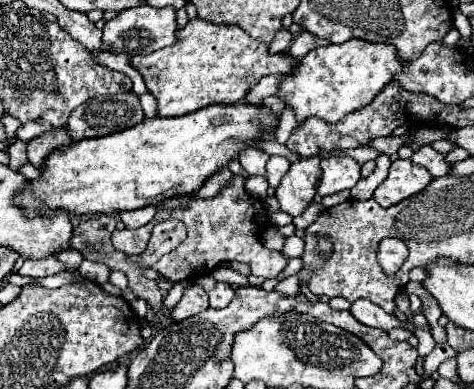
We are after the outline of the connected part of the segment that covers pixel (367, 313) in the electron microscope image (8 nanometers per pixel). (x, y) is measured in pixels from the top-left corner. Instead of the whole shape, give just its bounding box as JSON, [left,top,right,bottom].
[349,299,415,333]

